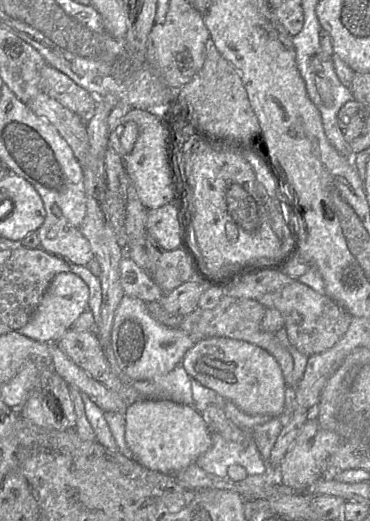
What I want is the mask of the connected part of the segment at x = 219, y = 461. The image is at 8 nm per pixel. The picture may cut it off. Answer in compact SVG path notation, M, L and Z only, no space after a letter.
M226 401L222 410L226 417L237 428L238 438L232 440L226 440L218 433L211 433L212 443L210 448L201 456L196 459L196 463L204 471L211 473L219 477L227 476L227 469L230 465L238 464L243 466L248 475L261 475L268 471L269 466L262 457L256 443L253 438L253 430L256 426L261 425L269 421L271 418L275 418L267 415L249 415L241 411L231 401Z

